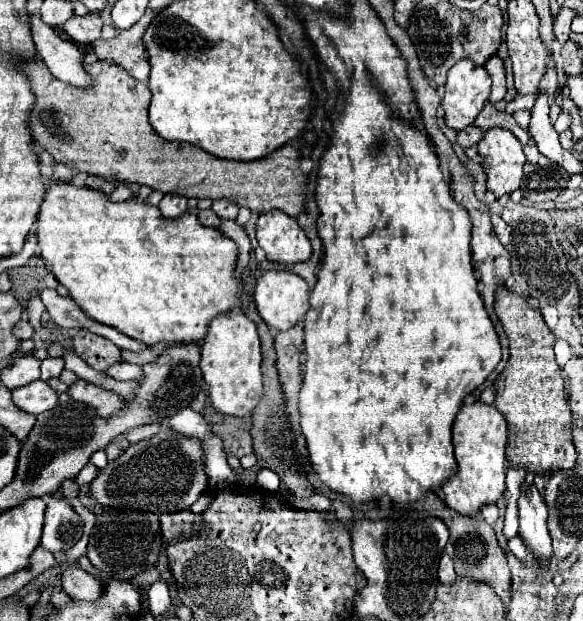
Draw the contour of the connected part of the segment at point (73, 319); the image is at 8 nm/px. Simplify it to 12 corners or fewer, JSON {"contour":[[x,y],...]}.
{"contour":[[44,288],[42,298],[60,328],[84,328],[122,350],[148,348],[116,328],[88,318],[70,296]]}

